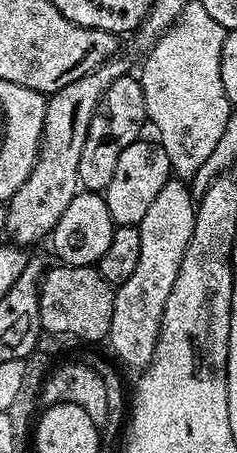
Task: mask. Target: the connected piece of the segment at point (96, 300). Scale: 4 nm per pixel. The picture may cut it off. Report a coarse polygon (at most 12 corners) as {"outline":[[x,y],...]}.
{"outline":[[50,265],[47,334],[108,339],[114,287],[96,265]]}

